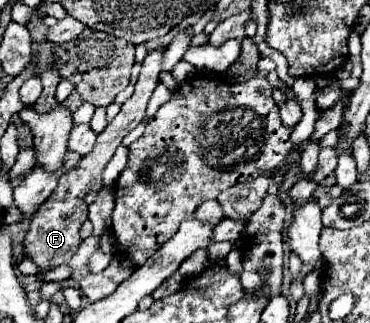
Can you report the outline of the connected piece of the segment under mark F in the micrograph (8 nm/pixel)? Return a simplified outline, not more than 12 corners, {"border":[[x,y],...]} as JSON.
{"border":[[162,50],[136,92],[34,214],[22,240],[40,270],[78,250],[102,170],[146,112]]}

